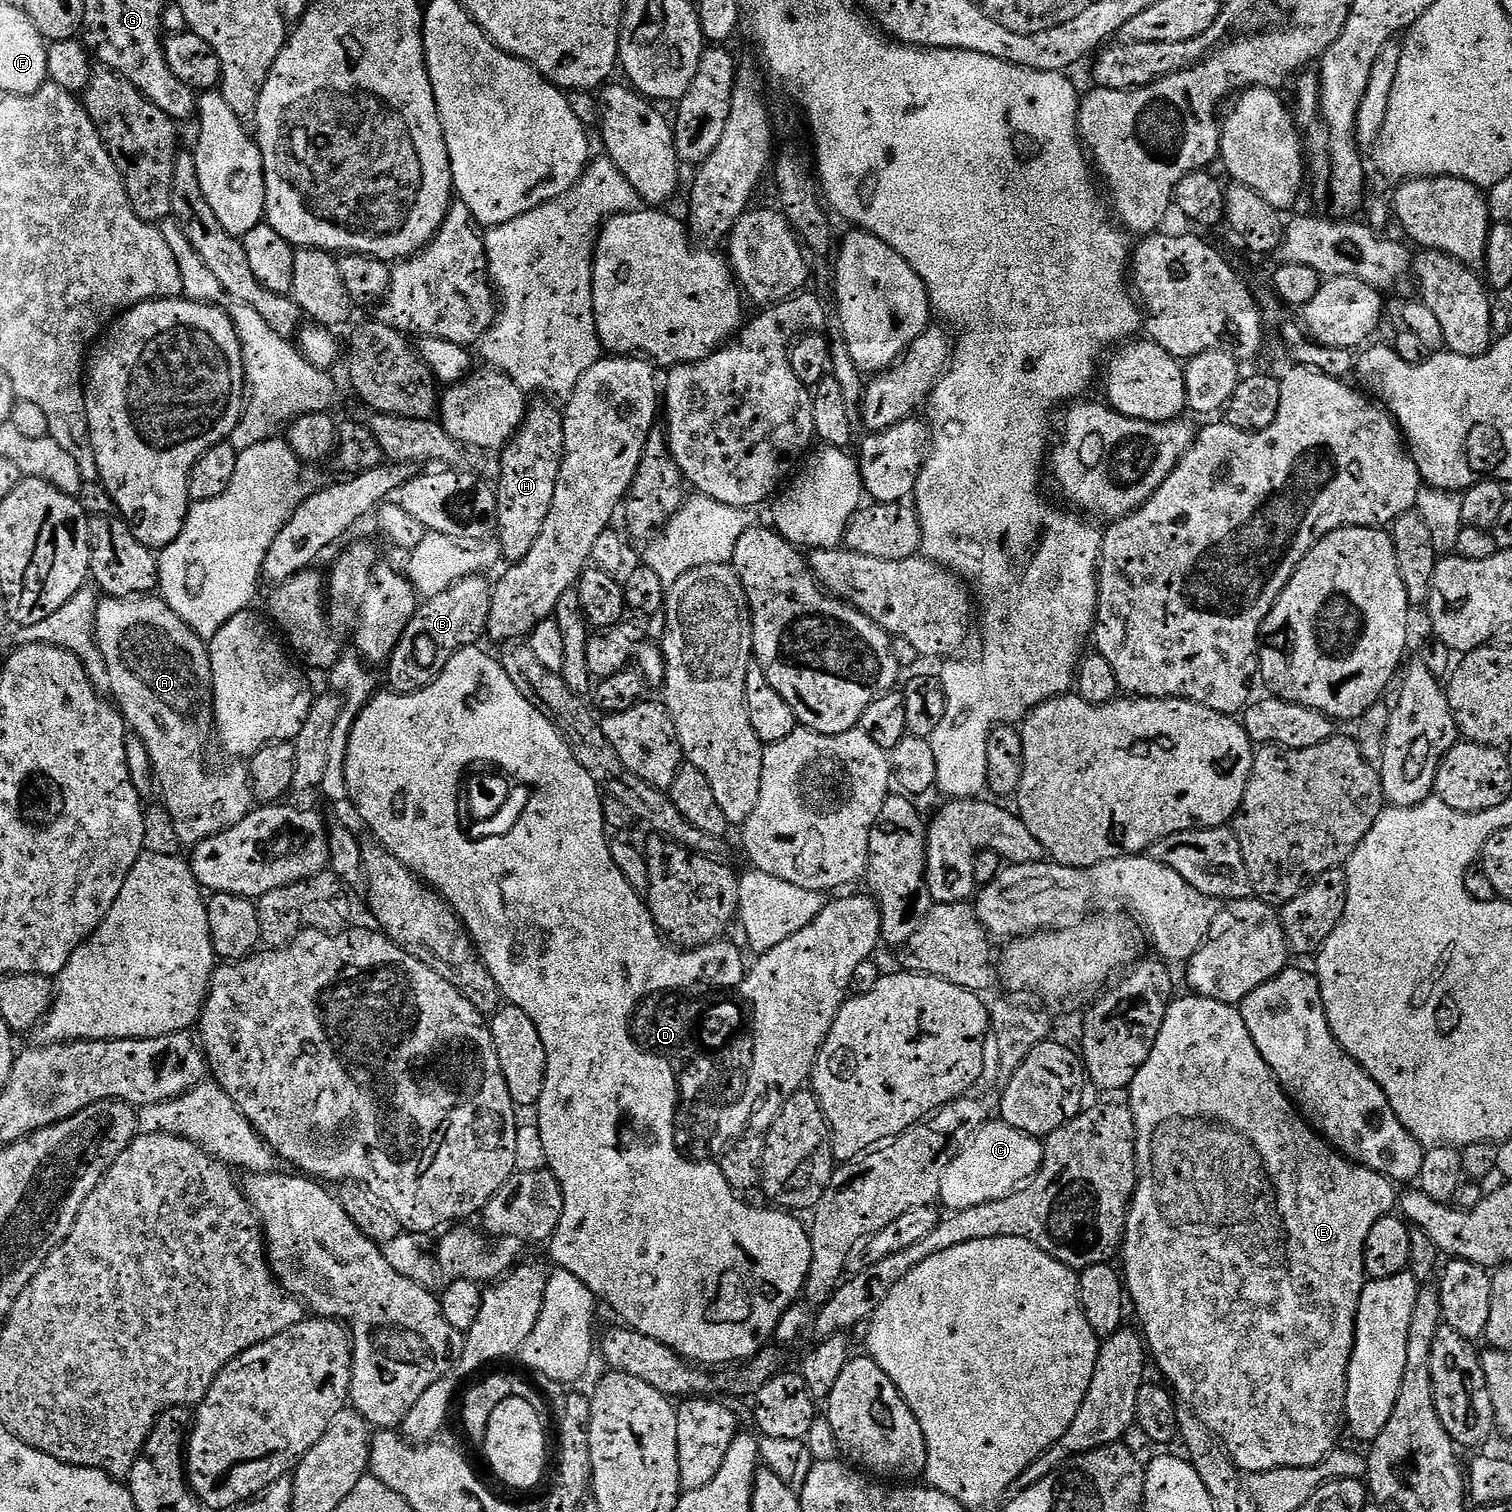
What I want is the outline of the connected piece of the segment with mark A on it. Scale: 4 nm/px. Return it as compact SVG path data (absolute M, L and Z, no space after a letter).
M149 594L147 596L104 596L96 606L96 641L98 650L102 650L102 658L106 658L106 670L110 670L110 696L120 715L123 716L125 725L137 736L142 738L146 750L150 754L152 763L152 775L158 785L158 792L164 795L164 808L172 819L172 832L187 846L201 844L206 838L214 834L222 834L230 830L230 826L238 826L242 818L246 818L254 807L252 794L252 781L248 778L247 767L240 762L232 762L225 772L211 772L208 769L208 743L213 743L214 729L216 727L216 715L212 713L212 657L208 655L208 644L201 640L174 610L159 595Z

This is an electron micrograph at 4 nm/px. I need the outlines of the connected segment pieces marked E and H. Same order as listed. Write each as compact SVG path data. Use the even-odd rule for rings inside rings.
M1187 995L1181 1000L1180 997L1173 999L1162 1022L1162 1030L1158 1030L1154 1050L1150 1050L1150 1058L1146 1058L1142 1070L1138 1070L1132 1080L1132 1087L1126 1092L1136 1127L1136 1192L1128 1206L1122 1245L1122 1279L1126 1285L1126 1296L1131 1307L1132 1304L1136 1307L1143 1339L1150 1349L1151 1359L1152 1356L1156 1359L1161 1374L1165 1376L1163 1379L1194 1415L1210 1426L1241 1472L1251 1474L1275 1468L1315 1466L1337 1447L1336 1439L1345 1423L1348 1367L1356 1341L1358 1302L1366 1283L1366 1234L1370 1234L1378 1218L1389 1215L1397 1207L1398 1188L1382 1174L1340 1155L1300 1115L1278 1078L1274 1078L1270 1066L1266 1066L1262 1054L1258 1054L1258 1046L1254 1046L1254 1038L1250 1038L1246 1022L1242 1022L1239 1007L1214 1002L1205 996ZM1239 1084L1240 1104L1232 1104L1228 1095ZM1164 1095L1212 1096L1212 1104L1144 1104L1144 1096Z
M535 399L525 413L524 424L516 432L511 444L499 455L500 475L496 478L496 501L498 502L498 520L496 538L500 545L501 557L510 564L521 561L530 552L545 525L546 515L553 505L554 492L557 489L558 474L565 452L565 428L563 411L556 408L549 399Z

